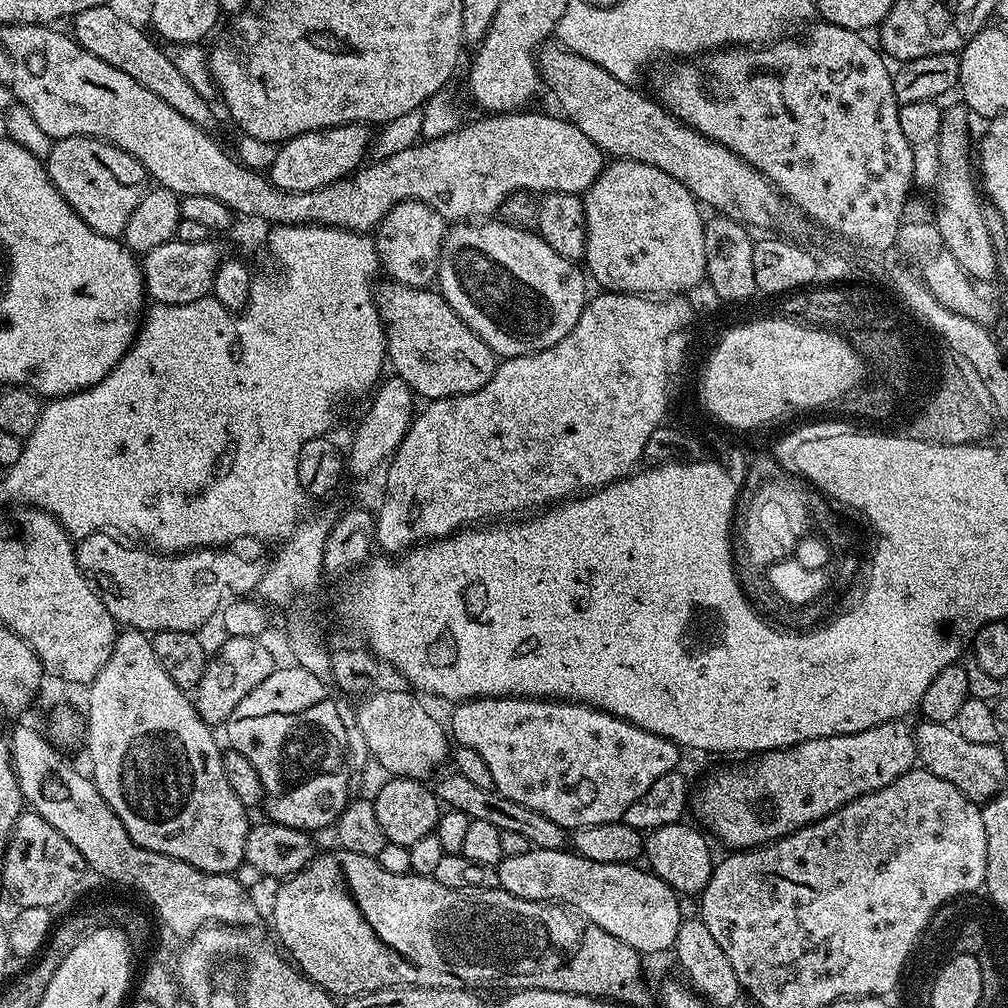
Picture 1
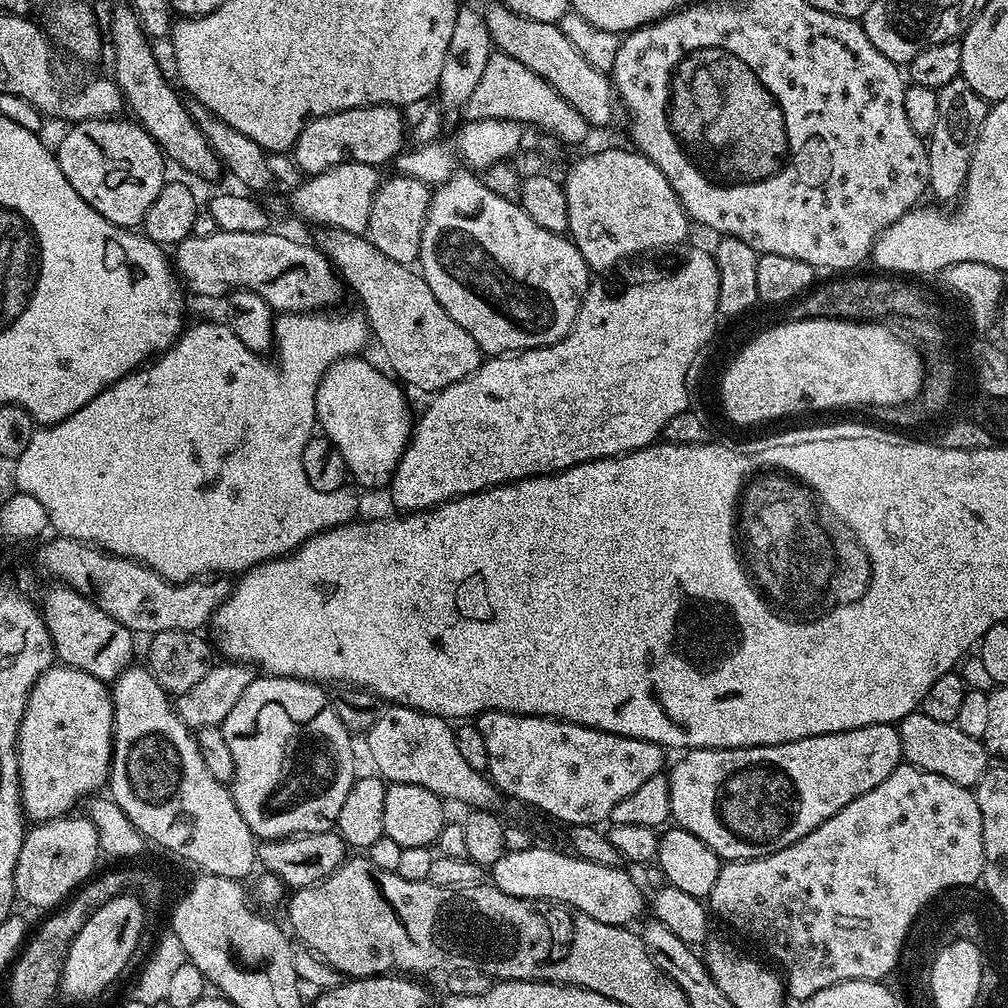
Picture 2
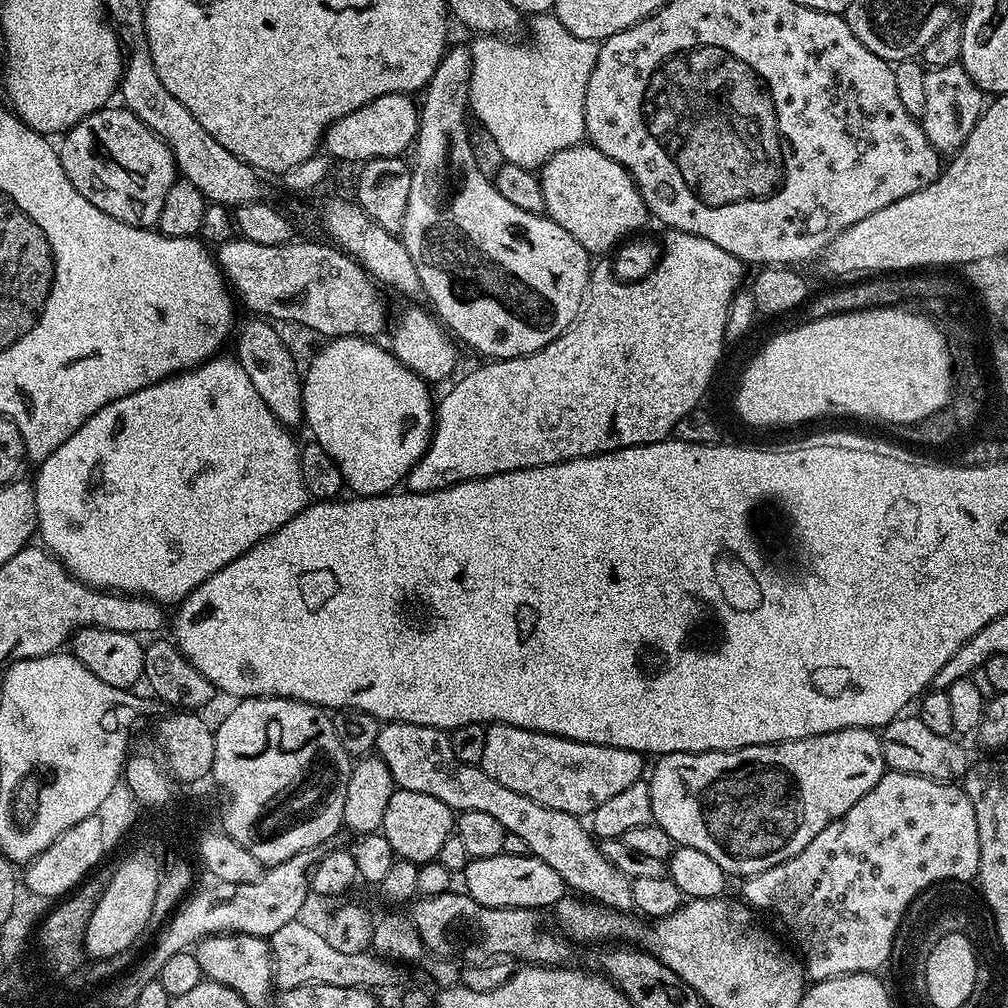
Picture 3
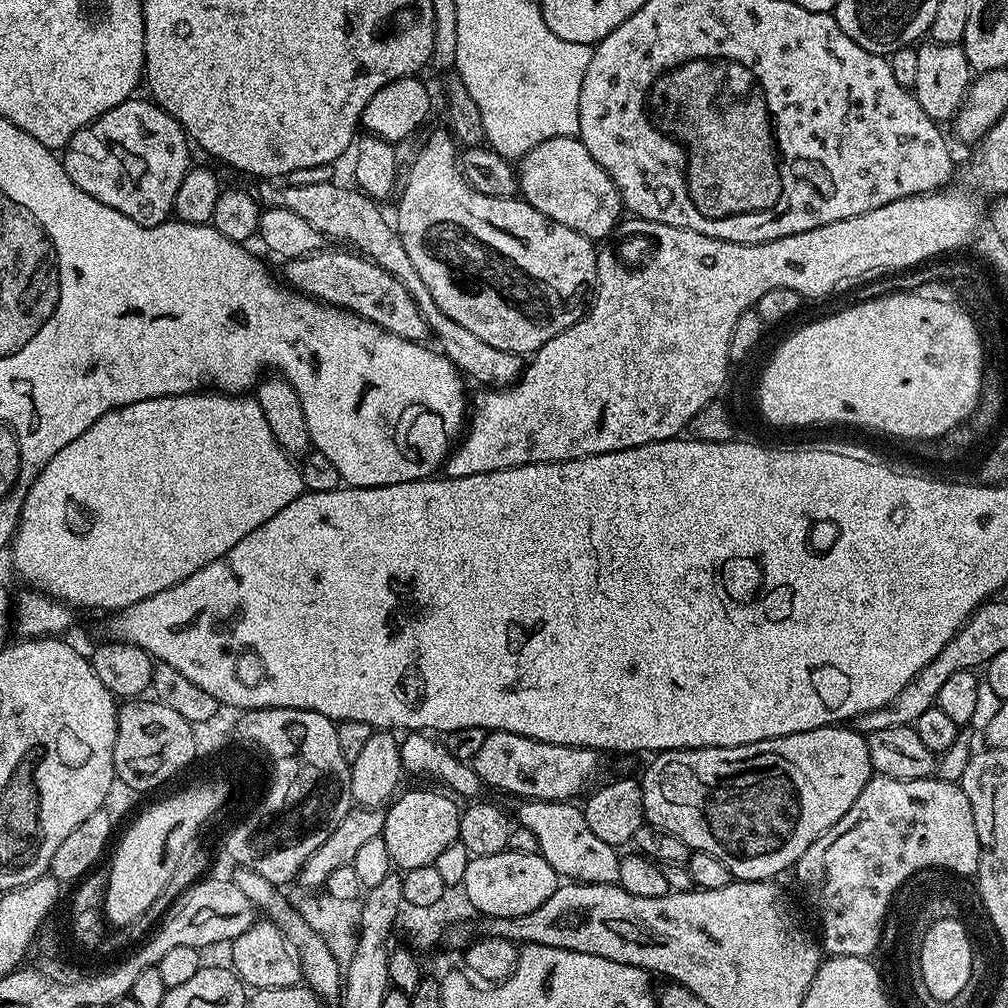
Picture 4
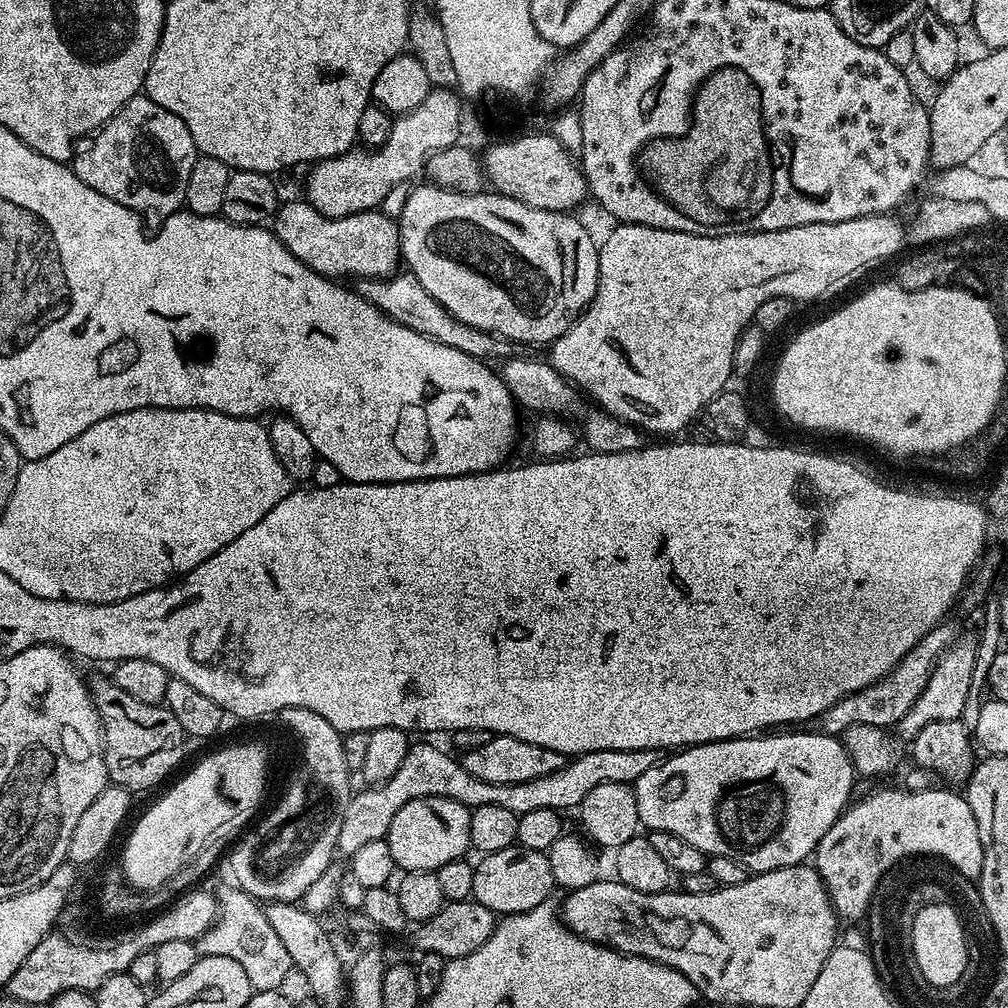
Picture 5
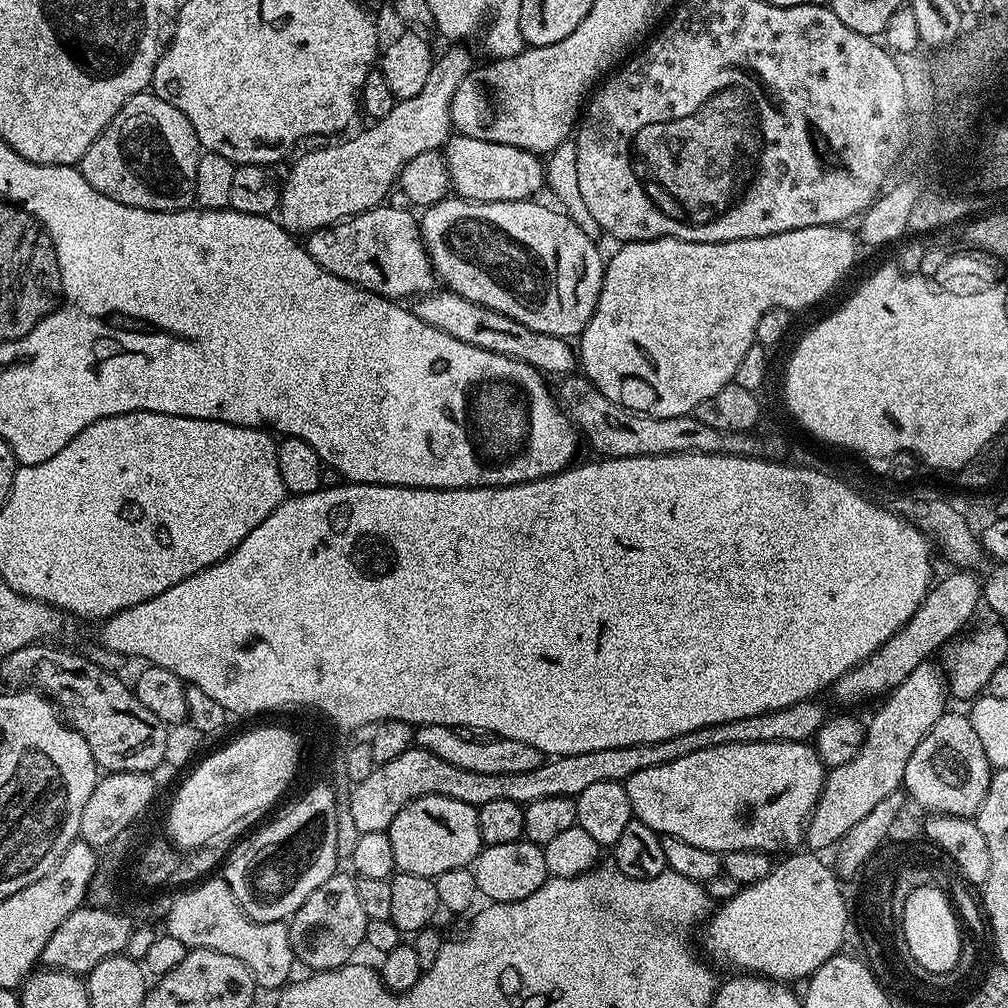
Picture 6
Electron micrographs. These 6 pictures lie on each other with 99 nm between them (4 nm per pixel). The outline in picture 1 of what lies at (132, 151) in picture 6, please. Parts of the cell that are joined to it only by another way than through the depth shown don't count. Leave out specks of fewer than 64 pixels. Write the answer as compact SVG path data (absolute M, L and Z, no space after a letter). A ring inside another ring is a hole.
M71 136L57 140L46 159L48 179L62 194L62 198L98 234L103 236L123 237L124 227L134 214L134 206L145 194L150 184L150 177L142 162L126 150L95 140L89 136Z

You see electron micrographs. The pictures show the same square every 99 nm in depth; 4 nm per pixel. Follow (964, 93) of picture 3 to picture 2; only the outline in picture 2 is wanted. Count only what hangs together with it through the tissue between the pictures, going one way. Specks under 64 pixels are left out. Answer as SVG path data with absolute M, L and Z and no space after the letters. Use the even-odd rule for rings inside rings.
M962 78L946 82L938 89L938 110L934 118L934 130L926 138L926 155L928 157L928 178L926 181L930 192L940 200L955 201L964 191L966 174L970 168L972 155L980 137L980 127L986 118L989 105Z

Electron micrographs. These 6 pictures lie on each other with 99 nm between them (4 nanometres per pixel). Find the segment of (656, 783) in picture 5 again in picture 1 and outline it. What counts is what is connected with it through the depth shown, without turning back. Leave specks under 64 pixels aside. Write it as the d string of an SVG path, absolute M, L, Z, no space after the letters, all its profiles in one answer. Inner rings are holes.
M897 718L861 732L850 732L846 736L819 736L816 740L806 740L791 748L757 755L749 759L752 760L749 764L740 764L737 768L720 768L705 778L704 785L697 792L695 789L694 808L696 804L696 812L701 820L699 823L713 837L716 835L728 850L763 848L765 844L772 844L775 840L805 828L815 820L837 812L859 796L877 792L902 774L913 771L918 760L916 733L911 727L907 728L904 722Z

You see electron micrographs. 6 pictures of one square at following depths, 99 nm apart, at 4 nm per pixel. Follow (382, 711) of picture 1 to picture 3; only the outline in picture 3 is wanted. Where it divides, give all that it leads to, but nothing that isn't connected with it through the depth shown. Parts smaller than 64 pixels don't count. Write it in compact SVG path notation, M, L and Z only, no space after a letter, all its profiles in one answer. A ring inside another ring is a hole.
M389 721L379 732L378 742L375 746L377 755L389 766L391 776L399 789L414 790L415 793L428 794L440 802L445 802L454 812L469 812L479 810L491 814L502 824L505 833L518 834L527 844L531 855L546 862L552 870L557 871L564 885L577 895L586 897L606 905L608 908L617 909L619 912L633 911L632 883L628 876L620 870L600 850L599 843L592 836L591 831L583 821L574 815L565 814L560 810L544 807L533 799L526 798L524 794L517 794L514 790L501 786L494 778L482 771L479 765L466 764L454 757L454 750L450 749L449 733L440 728L422 727L416 723L398 723Z

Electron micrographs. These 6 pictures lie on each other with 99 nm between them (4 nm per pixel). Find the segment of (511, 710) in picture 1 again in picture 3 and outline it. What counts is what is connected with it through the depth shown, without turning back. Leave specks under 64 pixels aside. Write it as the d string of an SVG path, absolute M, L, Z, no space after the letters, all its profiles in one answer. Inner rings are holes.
M490 724L486 727L486 747L479 766L499 785L506 786L517 794L524 794L526 798L533 799L544 807L579 818L588 818L594 810L598 810L598 806L602 806L602 802L614 798L614 794L626 790L626 786L642 779L646 772L644 760L641 753L629 752L627 748L574 742L564 736L551 736L545 732L535 732L509 724Z

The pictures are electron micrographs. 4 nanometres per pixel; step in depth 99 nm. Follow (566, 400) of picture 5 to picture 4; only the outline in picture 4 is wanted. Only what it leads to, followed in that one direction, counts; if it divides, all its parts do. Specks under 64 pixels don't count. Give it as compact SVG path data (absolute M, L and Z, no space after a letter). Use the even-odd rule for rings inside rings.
M264 182L258 191L258 196L265 205L273 208L285 208L294 210L298 218L310 222L310 226L320 233L321 237L332 240L341 240L341 245L351 246L359 253L376 261L382 270L394 274L406 290L410 290L410 298L418 306L422 318L426 318L428 331L438 343L439 351L444 353L456 369L459 370L469 381L477 380L488 390L507 388L508 385L516 383L524 370L526 363L525 357L518 352L510 350L498 350L498 346L490 346L487 342L482 342L478 334L473 334L471 330L466 330L466 326L458 326L454 318L442 314L438 302L426 290L426 282L418 275L418 270L414 270L414 262L410 262L410 254L406 254L406 246L402 246L400 235L397 234L395 227L386 217L380 213L381 205L370 199L355 186L343 188L339 182L319 182L318 185L285 186L280 182ZM281 184L281 185L280 185ZM353 244L353 245L352 245ZM472 379L472 380L471 380Z

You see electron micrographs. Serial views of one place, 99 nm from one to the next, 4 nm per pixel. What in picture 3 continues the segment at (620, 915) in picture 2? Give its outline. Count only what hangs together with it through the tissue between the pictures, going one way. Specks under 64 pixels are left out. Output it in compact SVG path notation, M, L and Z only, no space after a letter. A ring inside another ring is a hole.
M534 855L469 859L462 873L463 887L474 902L491 908L551 909L566 895L566 887L557 871Z

